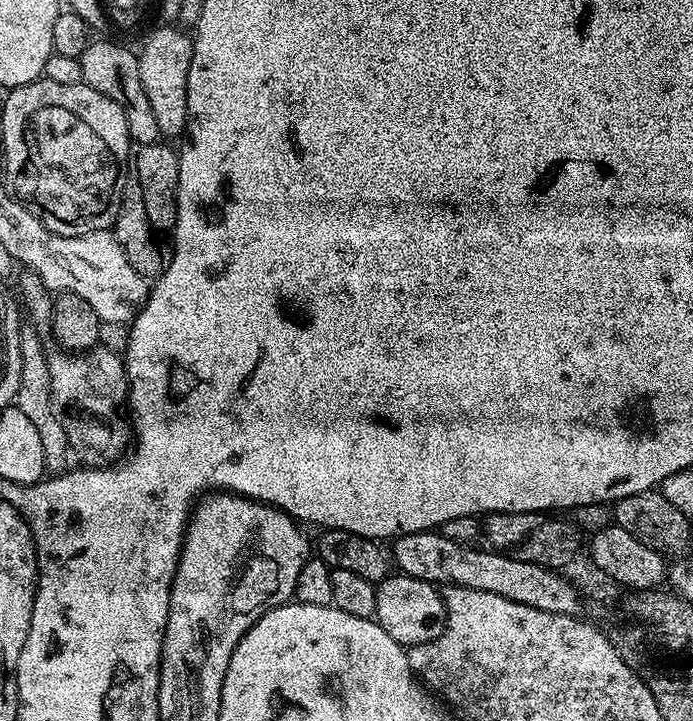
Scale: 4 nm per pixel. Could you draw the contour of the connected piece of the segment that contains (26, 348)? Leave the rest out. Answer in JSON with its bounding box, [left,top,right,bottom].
[15,326,70,474]

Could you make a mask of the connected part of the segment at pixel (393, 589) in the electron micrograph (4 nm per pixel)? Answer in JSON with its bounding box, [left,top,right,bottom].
[376,574,446,646]

